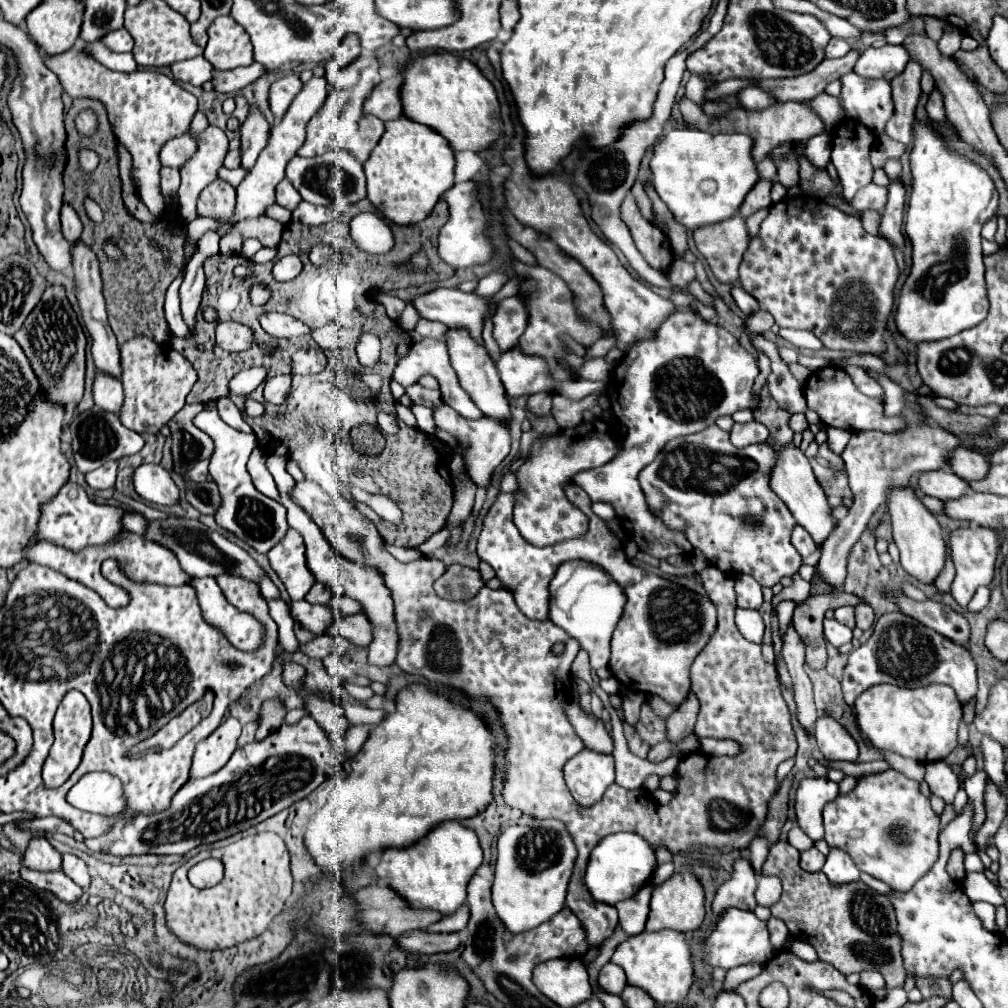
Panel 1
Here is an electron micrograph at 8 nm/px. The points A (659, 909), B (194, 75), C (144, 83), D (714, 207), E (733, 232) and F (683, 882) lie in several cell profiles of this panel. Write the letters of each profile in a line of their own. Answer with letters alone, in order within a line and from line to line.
A F
B
C
D
E

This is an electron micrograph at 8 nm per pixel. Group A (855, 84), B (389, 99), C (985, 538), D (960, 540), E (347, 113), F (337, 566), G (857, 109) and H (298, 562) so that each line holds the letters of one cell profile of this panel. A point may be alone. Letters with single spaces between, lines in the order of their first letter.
A G
B
C D
E
F
H

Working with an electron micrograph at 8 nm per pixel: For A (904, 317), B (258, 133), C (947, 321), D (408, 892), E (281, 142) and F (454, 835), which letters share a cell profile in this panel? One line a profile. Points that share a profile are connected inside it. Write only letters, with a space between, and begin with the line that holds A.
A C
B
D F
E

